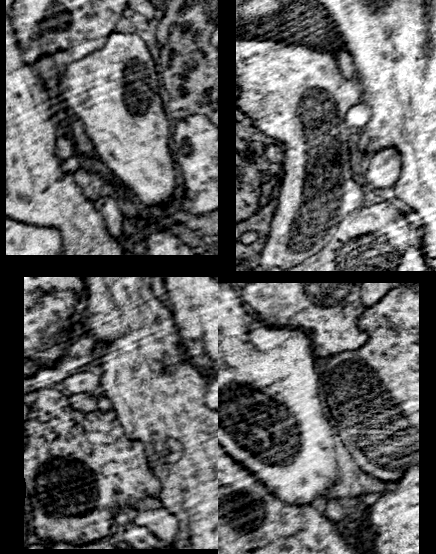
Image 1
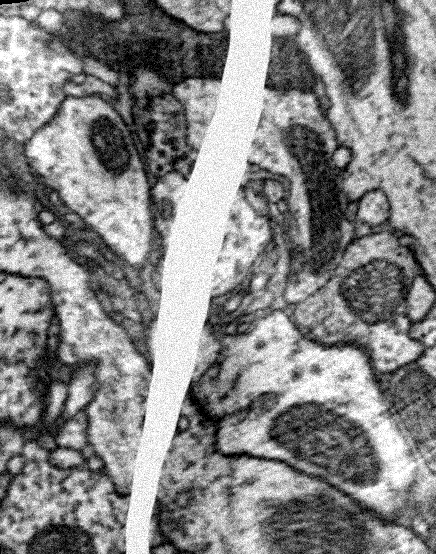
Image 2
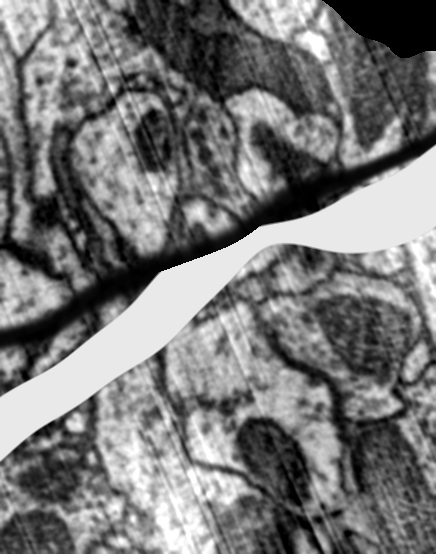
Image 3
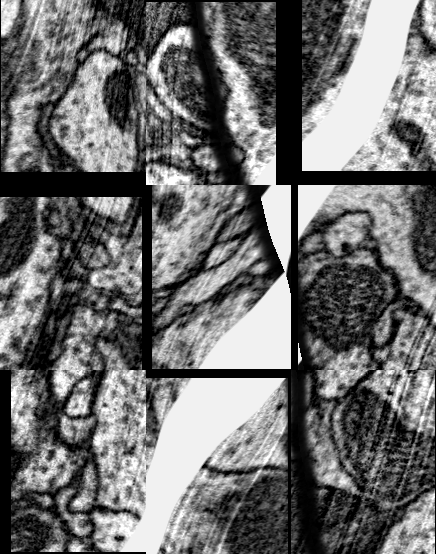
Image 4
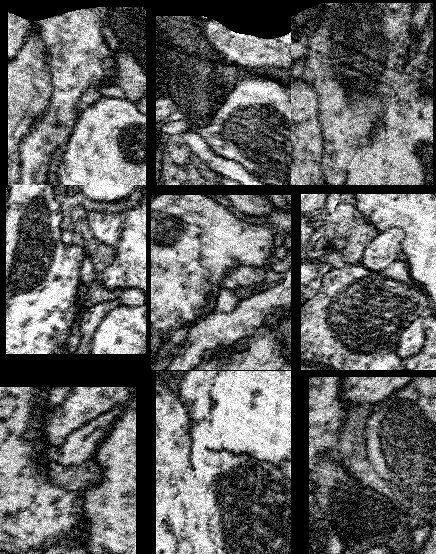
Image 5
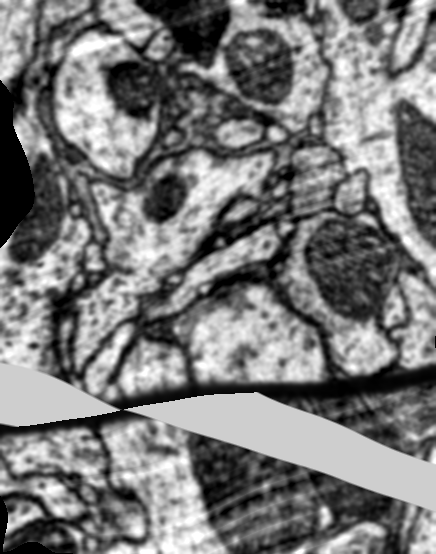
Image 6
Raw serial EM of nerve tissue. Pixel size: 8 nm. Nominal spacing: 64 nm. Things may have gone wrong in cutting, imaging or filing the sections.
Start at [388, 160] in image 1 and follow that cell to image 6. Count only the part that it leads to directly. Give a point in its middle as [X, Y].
[349, 199]

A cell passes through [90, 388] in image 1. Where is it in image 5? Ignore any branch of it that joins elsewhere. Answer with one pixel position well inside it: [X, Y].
[82, 444]

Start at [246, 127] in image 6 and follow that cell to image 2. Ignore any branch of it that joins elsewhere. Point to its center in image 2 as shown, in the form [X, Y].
[273, 192]

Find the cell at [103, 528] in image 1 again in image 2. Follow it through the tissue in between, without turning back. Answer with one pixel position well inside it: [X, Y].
[65, 529]

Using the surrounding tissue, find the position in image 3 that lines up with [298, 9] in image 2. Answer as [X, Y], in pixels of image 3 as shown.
[327, 30]

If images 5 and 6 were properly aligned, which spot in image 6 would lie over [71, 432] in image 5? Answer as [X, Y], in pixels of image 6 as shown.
[84, 356]

